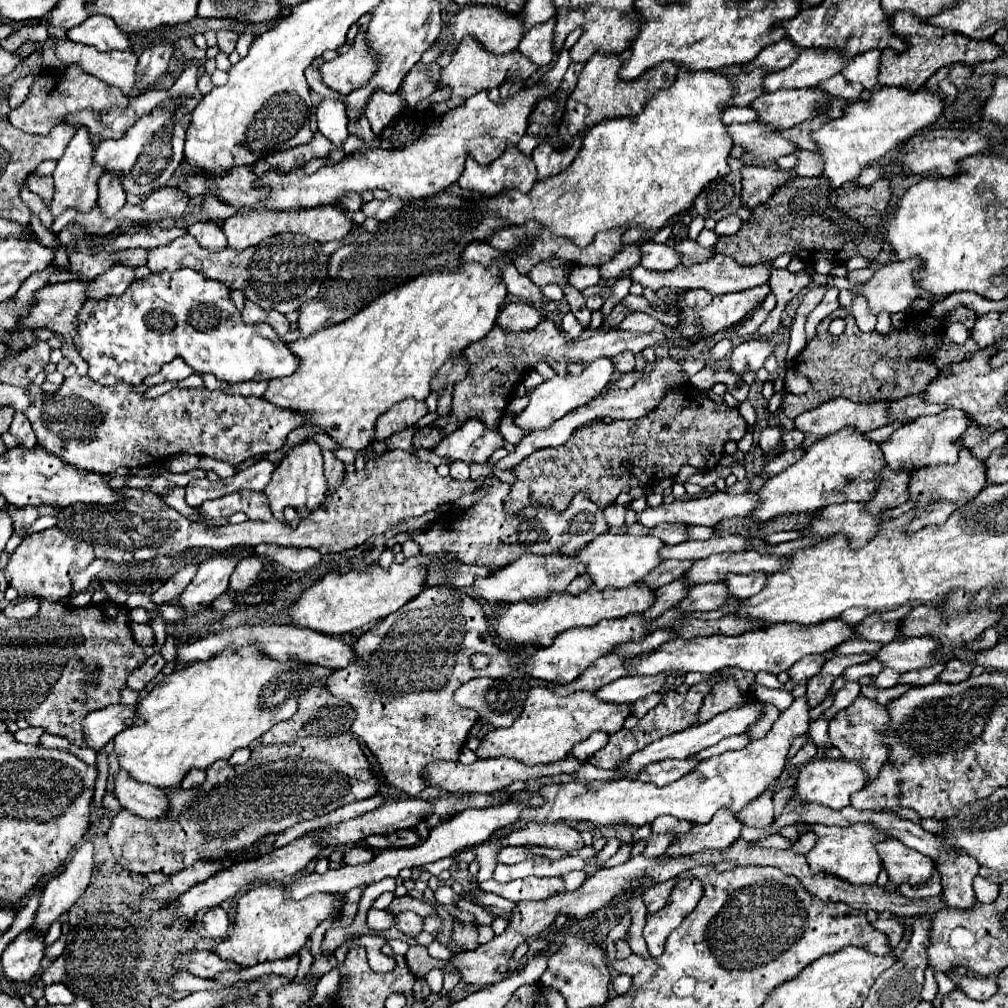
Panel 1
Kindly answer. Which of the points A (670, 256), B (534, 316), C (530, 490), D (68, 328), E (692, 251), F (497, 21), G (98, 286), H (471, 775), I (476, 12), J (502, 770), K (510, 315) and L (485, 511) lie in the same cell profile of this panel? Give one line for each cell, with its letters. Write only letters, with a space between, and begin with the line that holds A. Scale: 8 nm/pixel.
A
B K
C
D
E
F I
G
H J
L

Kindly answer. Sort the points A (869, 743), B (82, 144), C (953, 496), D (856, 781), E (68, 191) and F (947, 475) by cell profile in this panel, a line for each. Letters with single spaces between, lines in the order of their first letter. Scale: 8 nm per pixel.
A
B E
C F
D

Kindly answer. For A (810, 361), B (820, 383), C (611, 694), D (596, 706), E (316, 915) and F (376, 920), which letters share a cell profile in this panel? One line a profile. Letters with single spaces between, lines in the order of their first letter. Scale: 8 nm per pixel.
A B
C
D
E
F

